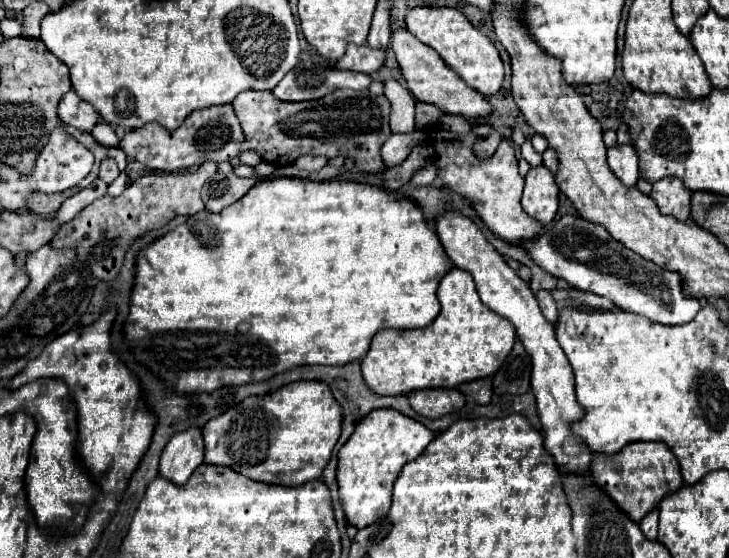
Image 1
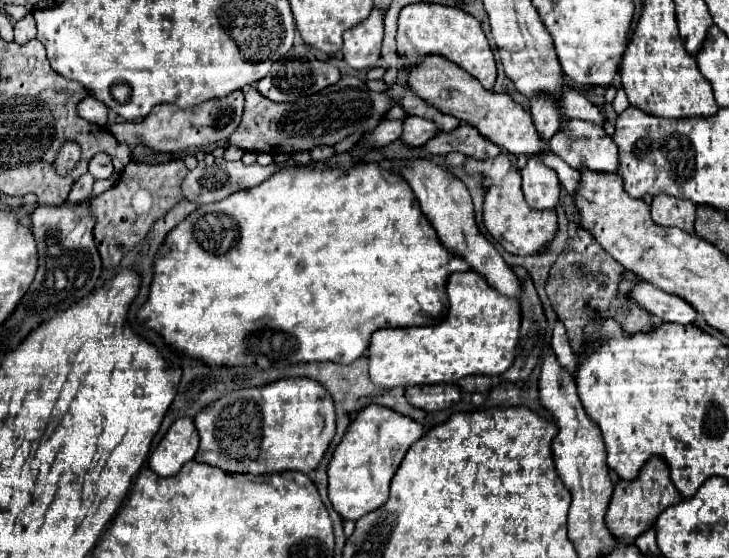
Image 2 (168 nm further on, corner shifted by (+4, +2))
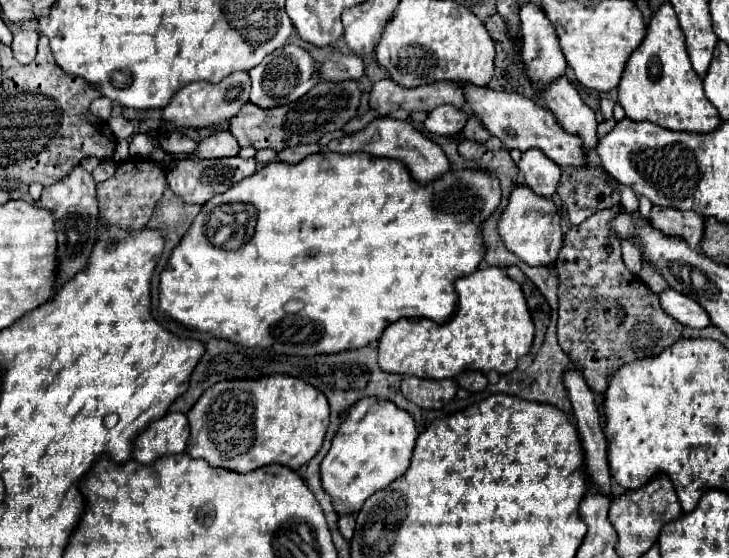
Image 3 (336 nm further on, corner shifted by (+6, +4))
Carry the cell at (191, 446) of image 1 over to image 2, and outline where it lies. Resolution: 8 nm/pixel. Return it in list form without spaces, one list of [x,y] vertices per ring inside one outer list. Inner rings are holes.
[[[180,418],[176,420],[160,444],[150,454],[148,466],[156,474],[174,476],[184,466],[184,462],[192,460],[198,450],[198,432],[192,422],[192,418]]]

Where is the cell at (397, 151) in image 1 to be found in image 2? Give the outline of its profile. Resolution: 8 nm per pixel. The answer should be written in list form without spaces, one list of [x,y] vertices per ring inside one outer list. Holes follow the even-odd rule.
[[[408,116],[404,120],[404,132],[402,132],[402,142],[410,146],[424,146],[434,134],[438,134],[438,126],[434,122],[418,118],[418,116]]]

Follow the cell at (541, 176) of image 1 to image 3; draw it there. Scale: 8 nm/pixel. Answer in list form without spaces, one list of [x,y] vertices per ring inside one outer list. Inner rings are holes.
[[[532,148],[522,154],[518,168],[524,174],[524,184],[528,188],[532,188],[538,196],[544,196],[544,198],[554,196],[560,176],[562,176],[562,170],[556,162],[552,162],[540,150]]]

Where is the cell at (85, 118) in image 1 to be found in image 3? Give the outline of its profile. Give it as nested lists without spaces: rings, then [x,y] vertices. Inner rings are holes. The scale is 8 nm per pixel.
[[[104,96],[96,98],[92,104],[90,104],[90,114],[100,118],[100,120],[108,120],[110,118],[110,110],[112,110],[112,102]]]

